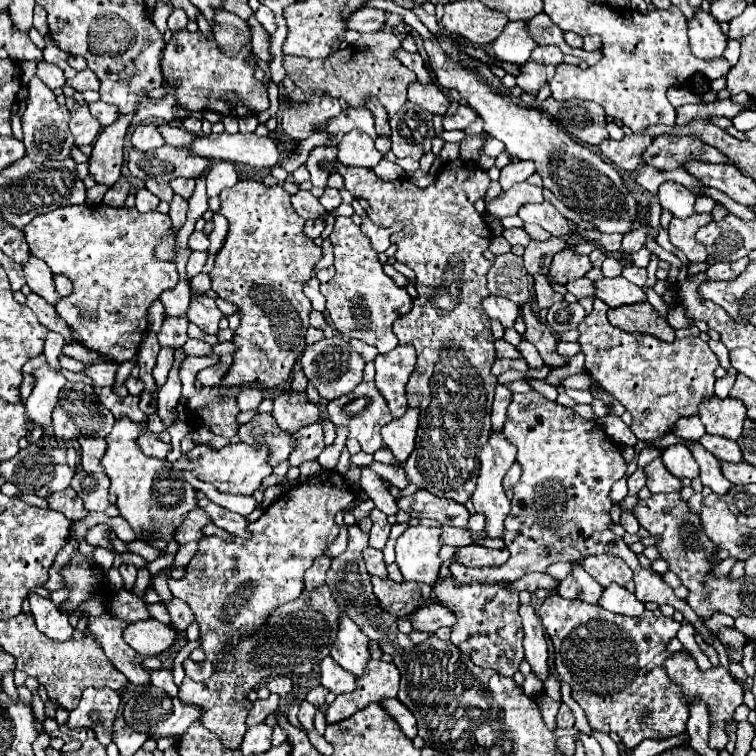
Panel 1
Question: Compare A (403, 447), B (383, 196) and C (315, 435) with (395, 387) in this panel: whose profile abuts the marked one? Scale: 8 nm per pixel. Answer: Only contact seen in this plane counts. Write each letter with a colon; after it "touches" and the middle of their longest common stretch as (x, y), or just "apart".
A: touches (403, 415)
B: touches (413, 369)
C: apart

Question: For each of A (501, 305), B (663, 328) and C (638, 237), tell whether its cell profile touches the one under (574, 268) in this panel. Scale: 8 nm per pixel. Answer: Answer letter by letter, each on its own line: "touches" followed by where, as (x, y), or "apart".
A: apart
B: apart
C: apart

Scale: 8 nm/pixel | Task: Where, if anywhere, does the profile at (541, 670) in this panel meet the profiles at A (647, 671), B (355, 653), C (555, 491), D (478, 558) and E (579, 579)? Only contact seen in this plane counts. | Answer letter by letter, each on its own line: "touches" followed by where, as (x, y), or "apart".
A: touches (541, 623)
B: apart
C: apart
D: apart
E: apart

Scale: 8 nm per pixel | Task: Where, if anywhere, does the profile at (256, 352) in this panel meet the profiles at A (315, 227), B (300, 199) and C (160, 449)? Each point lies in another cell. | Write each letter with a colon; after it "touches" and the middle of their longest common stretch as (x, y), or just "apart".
A: touches (303, 232)
B: touches (295, 210)
C: apart

